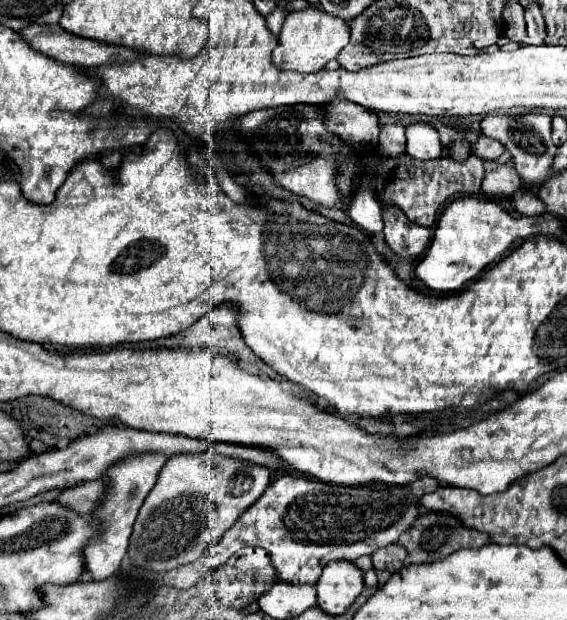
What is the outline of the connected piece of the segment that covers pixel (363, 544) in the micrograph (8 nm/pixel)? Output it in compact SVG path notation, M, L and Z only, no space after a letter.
M283 474L277 480L273 480L267 486L267 490L263 492L263 496L241 514L241 518L233 524L231 530L227 530L227 534L221 538L219 544L211 546L199 560L165 572L163 582L167 586L181 588L181 590L193 588L201 578L205 578L209 574L209 570L215 570L221 564L225 564L227 558L233 556L239 548L259 546L271 558L271 566L275 568L275 582L317 584L319 574L325 568L325 564L329 564L333 560L355 562L363 554L371 556L377 548L383 548L383 546L395 542L407 530L407 526L411 526L415 522L417 516L419 516L419 506L409 504L409 496L397 488L371 490L371 488L363 488L363 486L337 486L337 484L327 484L327 482L319 482L319 480L309 480L303 476Z

